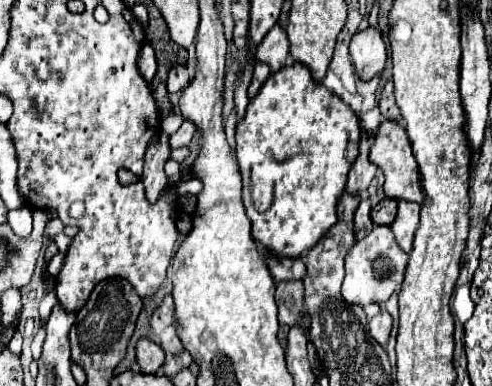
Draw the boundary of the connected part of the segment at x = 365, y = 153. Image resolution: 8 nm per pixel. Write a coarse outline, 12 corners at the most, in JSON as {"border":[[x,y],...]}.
{"border":[[363,130],[359,158],[349,172],[345,192],[367,196],[377,166],[369,162],[369,142]]}

